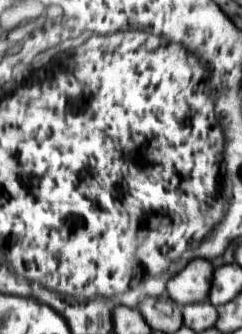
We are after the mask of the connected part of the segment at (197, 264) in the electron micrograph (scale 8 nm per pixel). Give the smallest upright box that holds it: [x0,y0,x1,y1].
[167,259,213,305]

